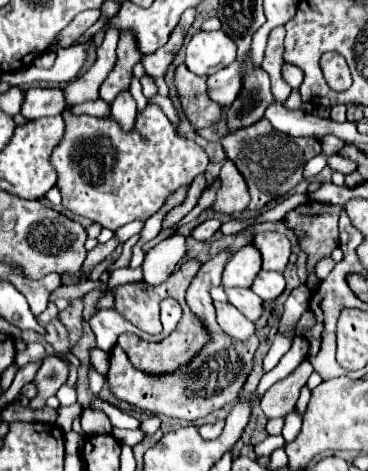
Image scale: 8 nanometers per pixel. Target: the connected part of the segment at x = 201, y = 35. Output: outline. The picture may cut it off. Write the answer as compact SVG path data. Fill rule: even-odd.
M199 31L189 41L185 65L193 73L209 77L231 65L235 61L235 51L235 43L223 31Z

